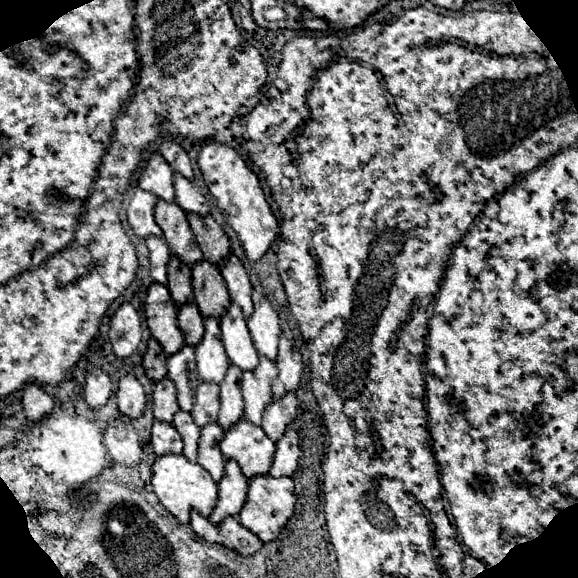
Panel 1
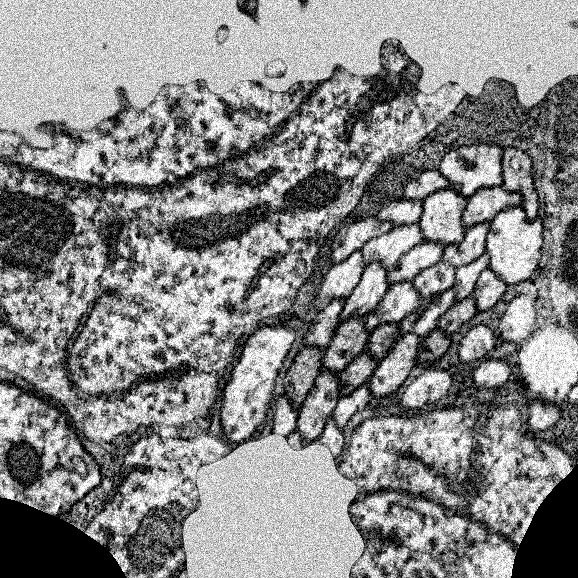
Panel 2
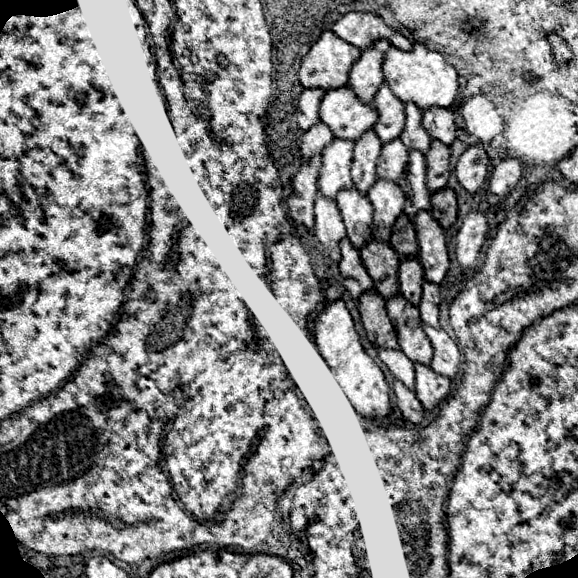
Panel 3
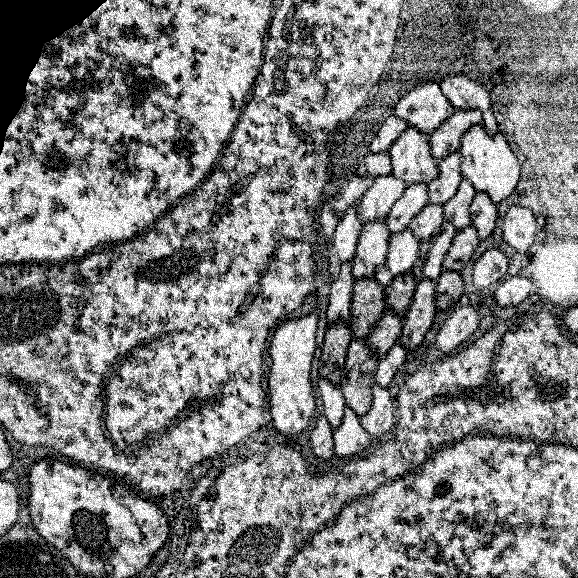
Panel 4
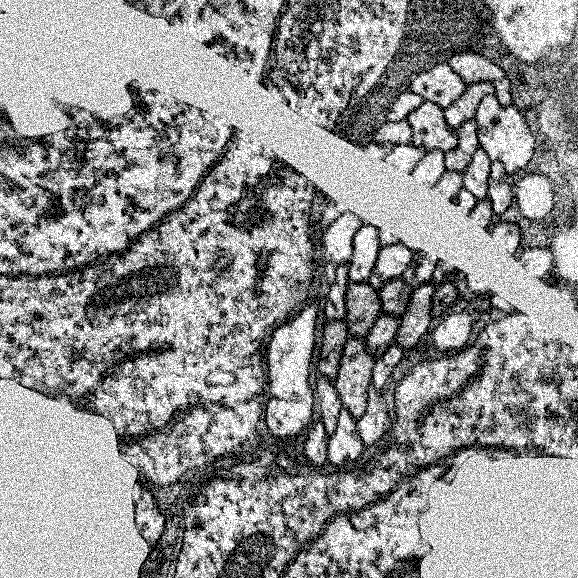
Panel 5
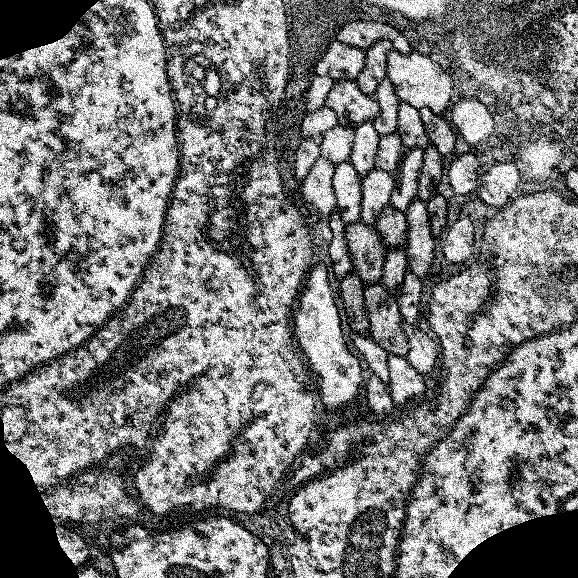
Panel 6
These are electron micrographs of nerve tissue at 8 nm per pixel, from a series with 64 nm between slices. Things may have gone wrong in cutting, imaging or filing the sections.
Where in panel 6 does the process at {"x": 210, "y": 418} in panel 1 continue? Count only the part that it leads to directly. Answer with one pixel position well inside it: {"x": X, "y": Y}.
{"x": 389, "y": 147}

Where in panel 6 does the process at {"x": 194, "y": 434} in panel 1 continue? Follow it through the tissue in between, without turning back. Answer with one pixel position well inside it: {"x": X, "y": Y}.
{"x": 411, "y": 129}

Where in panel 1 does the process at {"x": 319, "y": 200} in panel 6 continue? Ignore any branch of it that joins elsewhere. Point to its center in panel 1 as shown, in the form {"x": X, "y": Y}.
{"x": 264, "y": 330}

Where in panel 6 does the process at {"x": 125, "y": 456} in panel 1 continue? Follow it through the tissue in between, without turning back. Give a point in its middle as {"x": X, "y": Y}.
{"x": 471, "y": 117}

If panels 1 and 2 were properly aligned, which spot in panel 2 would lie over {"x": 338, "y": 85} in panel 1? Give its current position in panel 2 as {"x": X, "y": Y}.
{"x": 98, "y": 377}

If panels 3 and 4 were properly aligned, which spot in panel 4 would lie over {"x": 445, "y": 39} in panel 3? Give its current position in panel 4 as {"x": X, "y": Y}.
{"x": 525, "y": 147}

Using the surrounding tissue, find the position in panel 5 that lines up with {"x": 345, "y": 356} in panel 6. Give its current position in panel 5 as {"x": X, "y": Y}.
{"x": 305, "y": 385}

